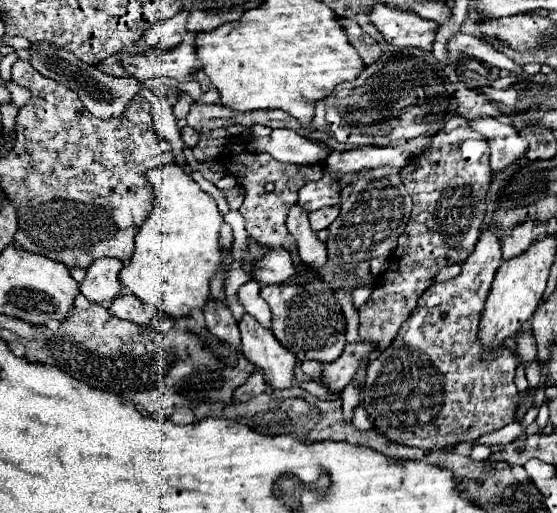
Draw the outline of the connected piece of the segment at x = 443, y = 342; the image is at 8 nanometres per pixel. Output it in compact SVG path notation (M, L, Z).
M488 225L486 231L482 231L482 237L474 249L474 253L466 259L464 263L464 269L462 269L462 275L446 281L446 283L434 283L418 301L418 307L412 311L412 315L408 317L408 321L400 327L396 339L392 341L392 345L388 349L384 349L382 353L378 353L378 357L374 361L368 363L368 377L366 377L366 383L364 383L364 391L362 391L362 401L364 401L364 409L368 413L368 419L372 421L372 425L382 431L388 439L400 443L400 445L408 445L408 447L420 447L420 449L444 449L444 447L452 447L452 445L458 445L462 441L476 441L478 437L486 435L486 433L492 433L492 431L498 431L502 429L504 425L512 423L514 421L514 415L516 415L516 407L514 403L518 401L520 393L514 385L514 371L516 371L516 357L512 355L510 349L502 347L498 353L486 353L482 347L480 347L480 341L478 341L478 323L480 323L480 315L482 315L482 309L484 309L484 303L486 303L486 295L490 291L490 283L494 279L494 273L496 269L500 267L500 261L502 261L502 243L500 243L500 237L492 231L492 227Z

